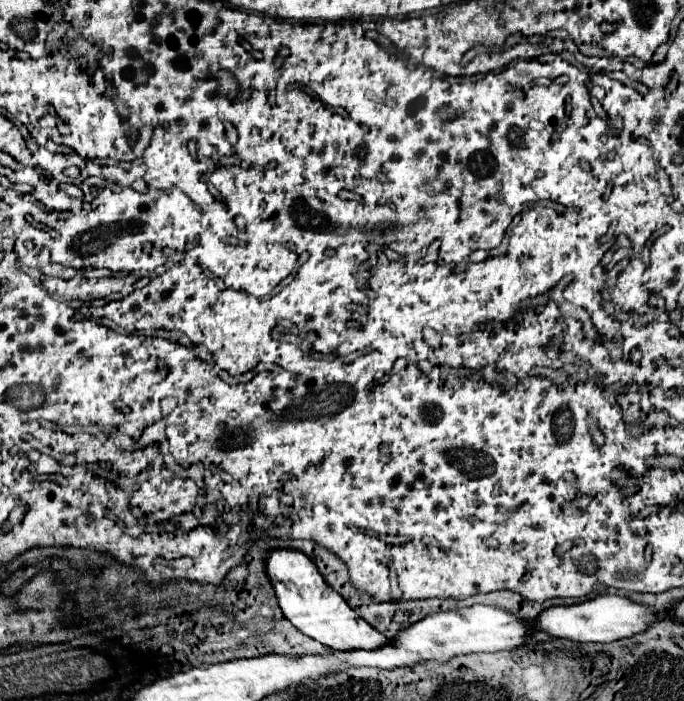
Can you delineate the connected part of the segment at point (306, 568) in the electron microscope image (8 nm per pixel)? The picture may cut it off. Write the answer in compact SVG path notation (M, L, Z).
M296 549L266 551L264 565L266 565L268 579L274 587L274 593L276 593L276 599L278 599L278 605L280 605L284 617L294 627L298 627L304 635L316 639L318 643L322 643L330 649L340 649L340 651L376 649L376 647L382 647L388 643L388 639L382 633L378 633L364 619L360 619L352 611L352 607L348 603L344 603L344 599L340 595L336 595L336 591L332 591L332 587L328 587L324 577L320 575L320 571L316 571L316 565L312 563L312 559L308 555L304 555L302 551L296 551Z

